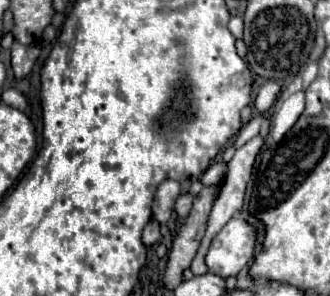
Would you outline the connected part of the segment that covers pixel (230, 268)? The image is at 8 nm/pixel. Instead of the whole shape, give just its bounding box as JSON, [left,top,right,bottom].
[206,217,256,279]

